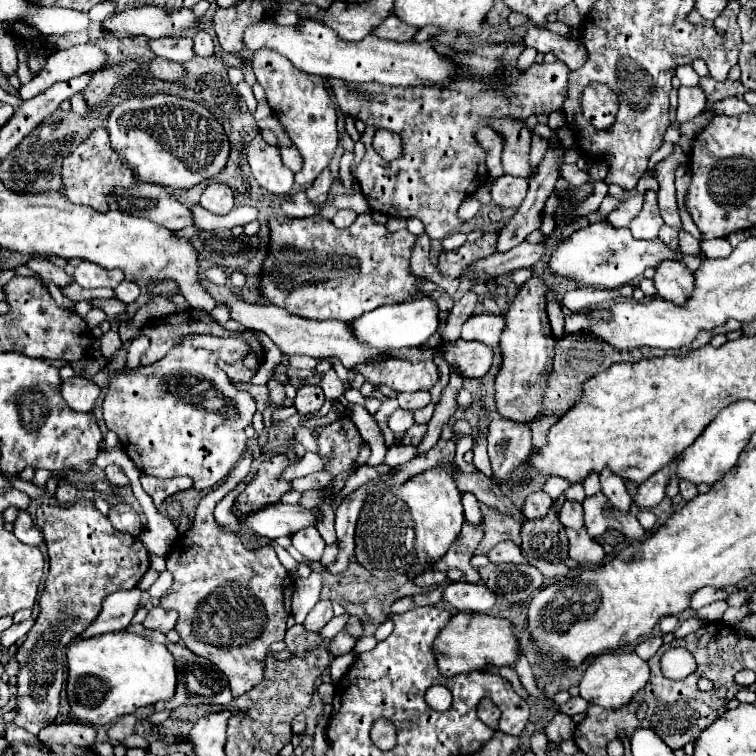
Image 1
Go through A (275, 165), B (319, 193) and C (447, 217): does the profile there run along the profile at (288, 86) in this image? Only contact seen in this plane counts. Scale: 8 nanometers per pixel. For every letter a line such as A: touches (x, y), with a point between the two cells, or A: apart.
A: touches (294, 180)
B: touches (315, 178)
C: touches (333, 99)

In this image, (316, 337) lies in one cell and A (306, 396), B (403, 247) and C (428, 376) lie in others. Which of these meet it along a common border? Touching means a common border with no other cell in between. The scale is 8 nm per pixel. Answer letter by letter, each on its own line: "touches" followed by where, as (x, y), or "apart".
A: apart
B: touches (303, 316)
C: touches (409, 359)

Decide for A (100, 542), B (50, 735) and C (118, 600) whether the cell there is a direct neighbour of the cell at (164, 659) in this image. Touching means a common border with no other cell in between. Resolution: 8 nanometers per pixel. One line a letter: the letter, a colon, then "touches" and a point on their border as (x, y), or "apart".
A: touches (66, 658)
B: touches (87, 723)
C: touches (101, 633)

